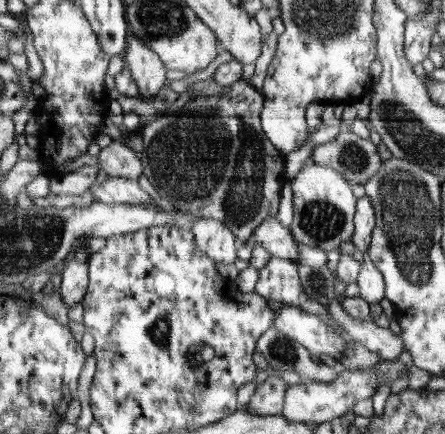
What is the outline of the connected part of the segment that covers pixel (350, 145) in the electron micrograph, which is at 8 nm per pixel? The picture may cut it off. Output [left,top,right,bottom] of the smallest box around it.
[310,133,381,185]

